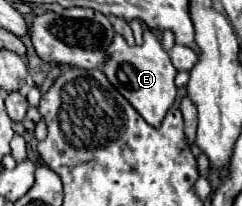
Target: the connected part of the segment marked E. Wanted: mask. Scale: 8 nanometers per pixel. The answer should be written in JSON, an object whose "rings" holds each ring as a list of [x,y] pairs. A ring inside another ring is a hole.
{"rings":[[[145,29],[143,45],[129,45],[123,35],[115,35],[111,43],[111,59],[103,65],[103,73],[151,127],[159,127],[163,123],[163,117],[167,115],[169,107],[177,97],[177,69],[173,67],[167,51],[163,49],[157,33]]]}

